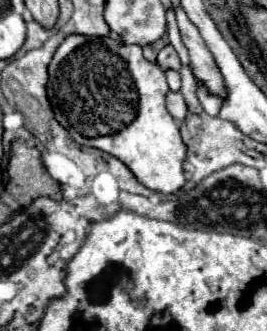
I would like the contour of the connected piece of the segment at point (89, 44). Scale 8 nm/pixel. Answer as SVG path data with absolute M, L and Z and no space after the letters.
M69 35L57 49L49 65L47 93L55 119L69 131L69 135L87 147L97 147L123 161L131 173L149 189L157 193L177 193L185 185L185 143L181 139L175 119L165 107L169 87L165 73L143 57L139 45L119 45L111 37L83 37Z

